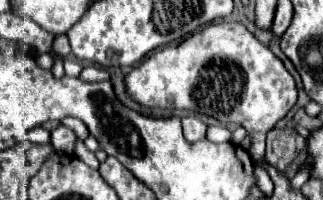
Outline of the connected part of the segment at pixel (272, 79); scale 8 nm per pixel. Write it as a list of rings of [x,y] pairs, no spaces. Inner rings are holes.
[[[220,22],[210,24],[202,32],[188,36],[180,46],[166,46],[152,52],[140,66],[126,74],[128,96],[146,108],[172,108],[172,110],[192,110],[198,114],[214,116],[220,122],[236,122],[252,132],[250,156],[254,162],[264,156],[266,132],[282,120],[298,100],[296,80],[290,76],[282,60],[270,50],[260,48],[260,42],[248,34],[248,28],[240,22]]]

